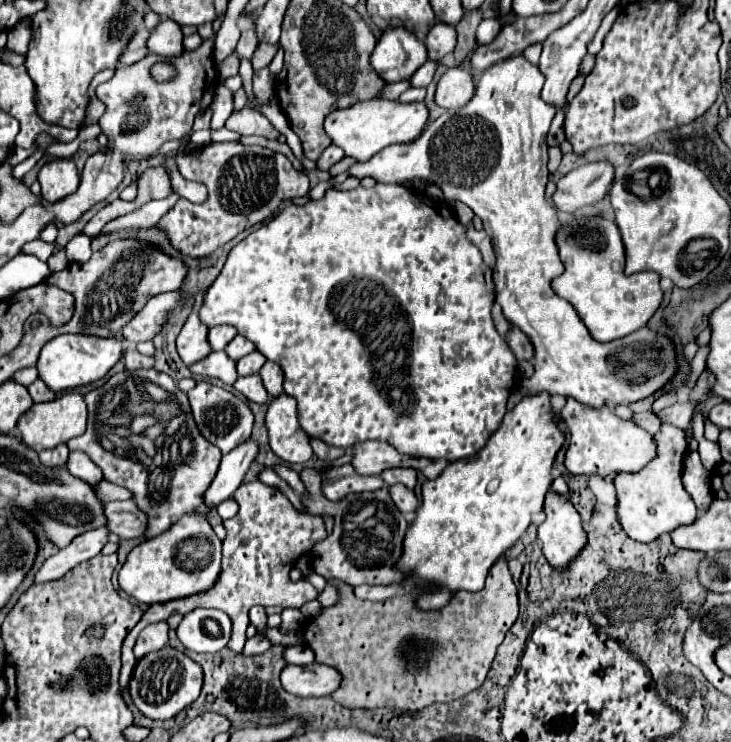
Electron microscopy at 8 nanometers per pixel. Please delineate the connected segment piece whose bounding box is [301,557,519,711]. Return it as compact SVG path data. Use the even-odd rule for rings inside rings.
M505 557L491 567L487 585L479 593L457 591L449 605L439 611L417 609L413 593L373 603L357 599L353 587L342 581L327 582L339 589L339 601L325 607L317 617L307 619L301 635L313 649L317 663L331 665L343 675L341 687L331 697L349 709L395 707L419 711L431 703L449 703L467 695L483 683L497 647L519 613L517 587Z

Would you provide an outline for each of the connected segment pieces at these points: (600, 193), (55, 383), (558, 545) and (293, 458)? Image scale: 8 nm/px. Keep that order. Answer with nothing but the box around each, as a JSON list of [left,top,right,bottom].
[[553,161,615,213],[37,335,123,393],[537,491,585,569],[265,393,313,463]]

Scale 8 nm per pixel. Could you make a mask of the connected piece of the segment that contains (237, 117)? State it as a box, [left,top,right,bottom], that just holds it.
[225,107,279,139]

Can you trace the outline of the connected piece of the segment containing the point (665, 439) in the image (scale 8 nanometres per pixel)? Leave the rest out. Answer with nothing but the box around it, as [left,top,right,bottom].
[613,423,695,543]

